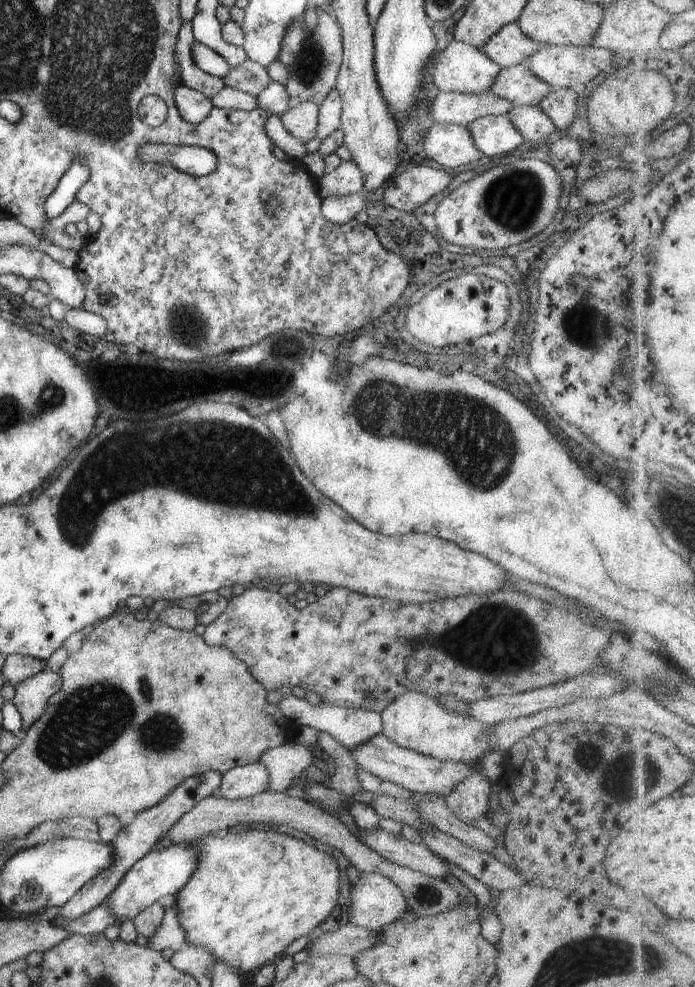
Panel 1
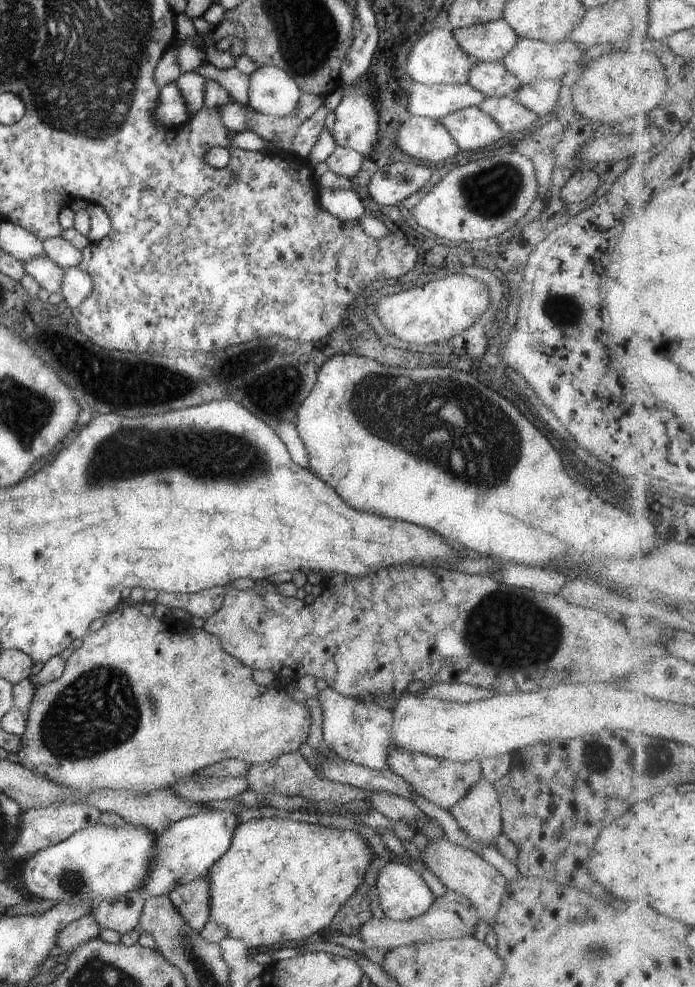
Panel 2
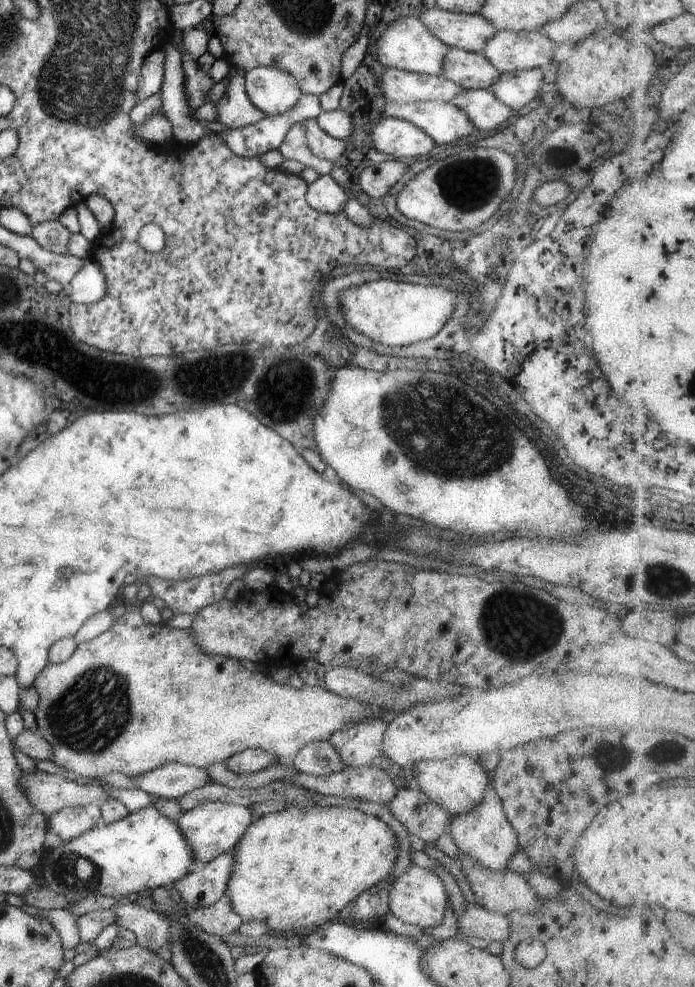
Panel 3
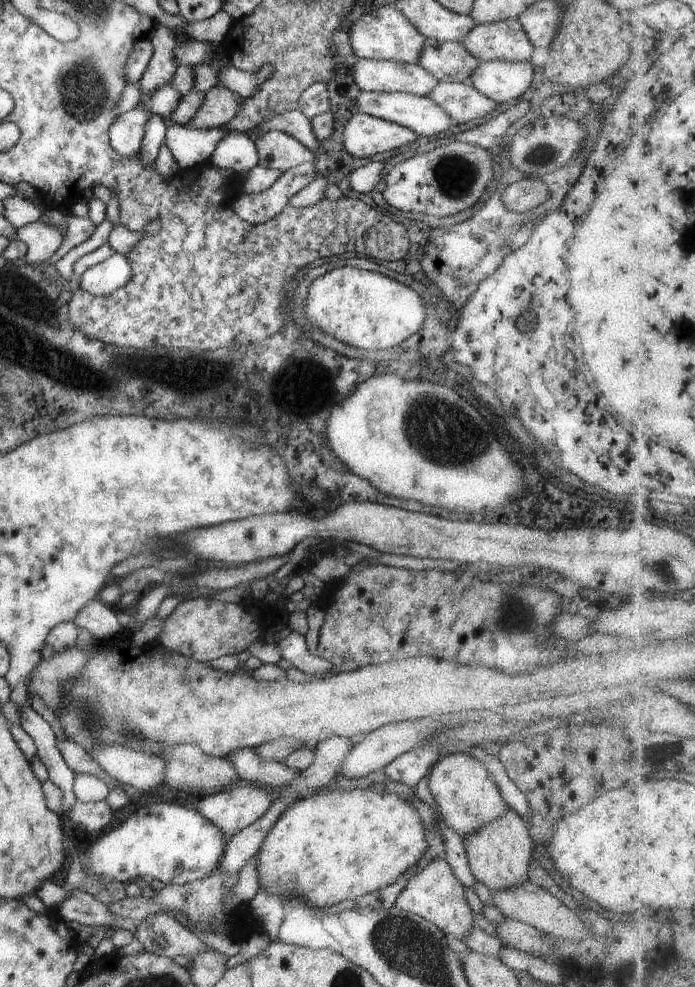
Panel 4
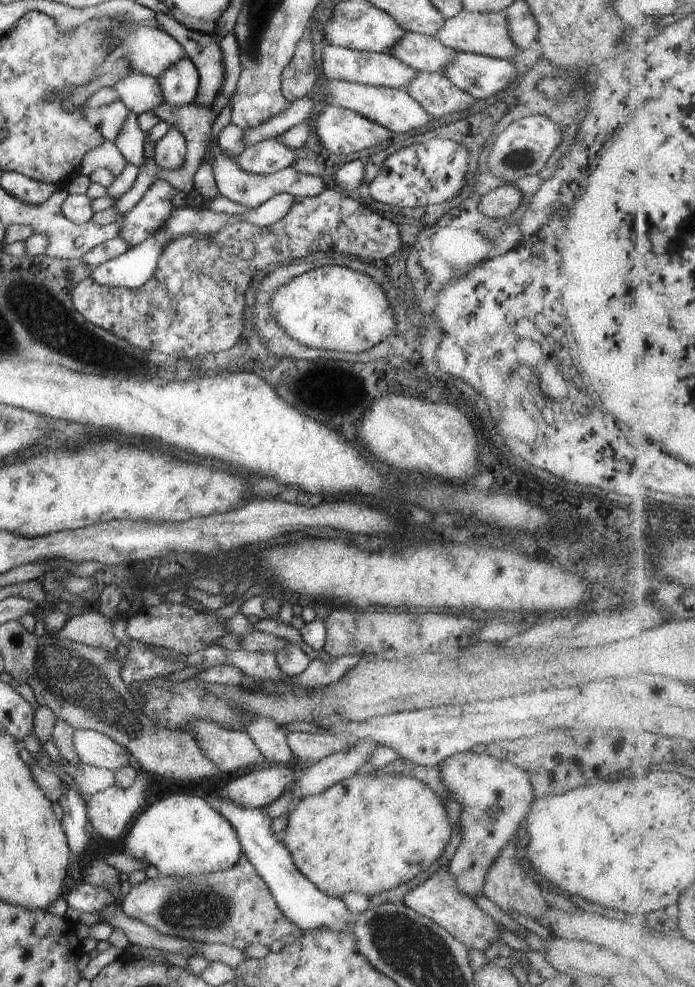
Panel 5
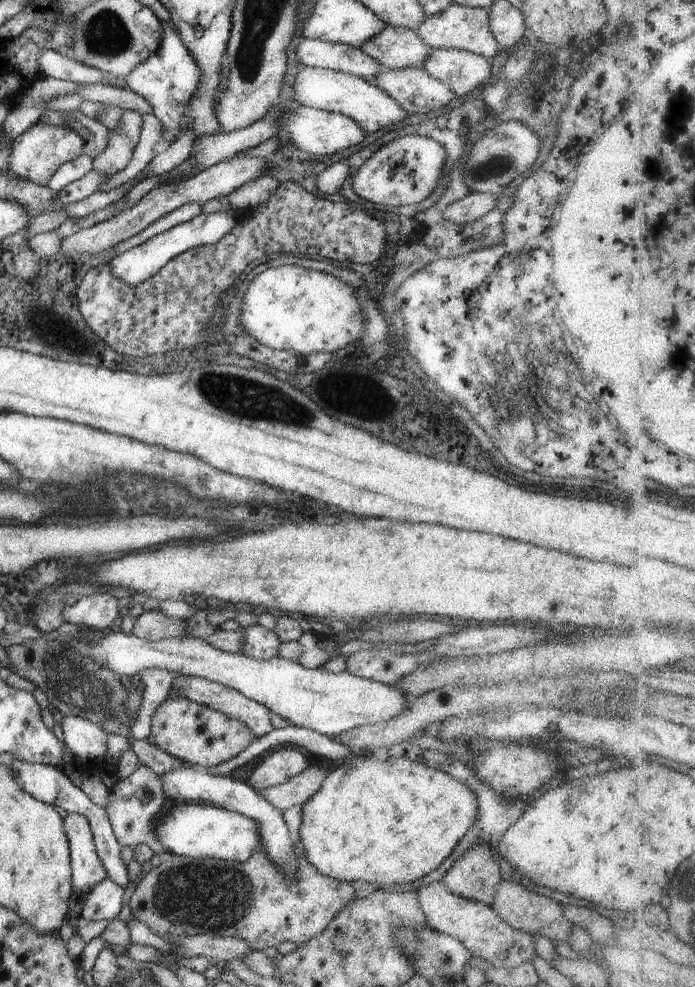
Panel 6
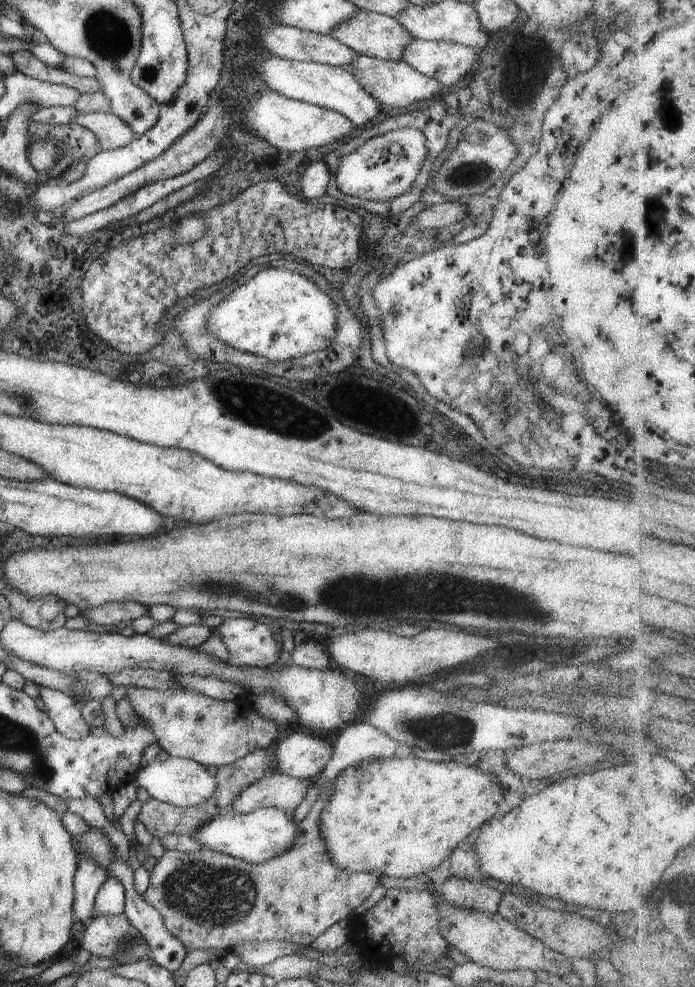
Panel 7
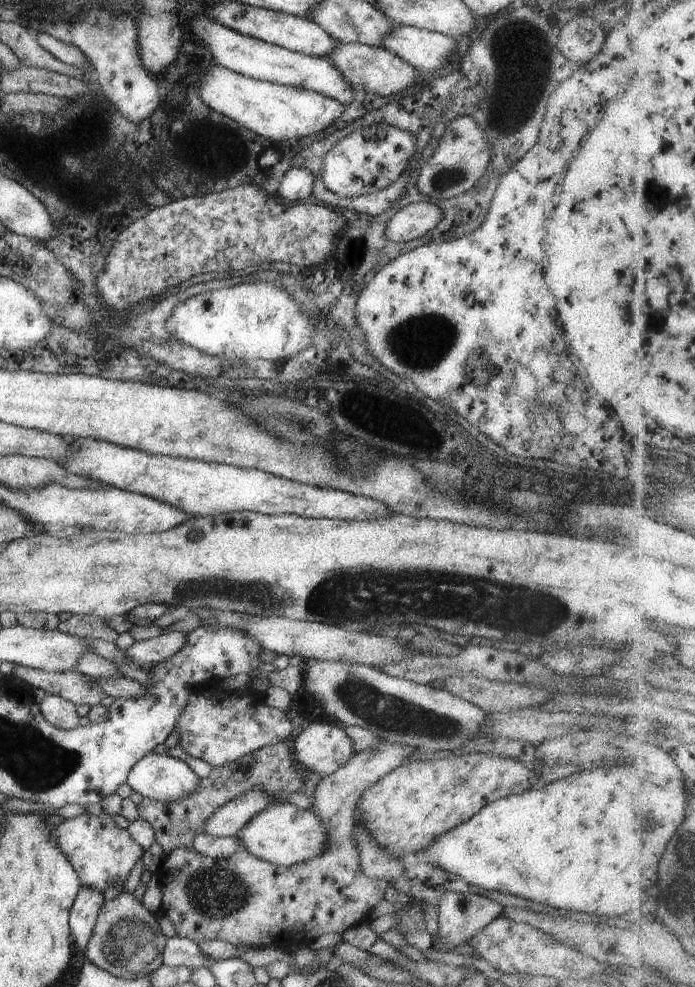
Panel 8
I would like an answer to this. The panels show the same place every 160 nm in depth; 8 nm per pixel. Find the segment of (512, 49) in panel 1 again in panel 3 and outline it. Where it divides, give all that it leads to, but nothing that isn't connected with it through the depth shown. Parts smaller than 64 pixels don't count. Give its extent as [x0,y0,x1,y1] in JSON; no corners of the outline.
[417,7,498,53]

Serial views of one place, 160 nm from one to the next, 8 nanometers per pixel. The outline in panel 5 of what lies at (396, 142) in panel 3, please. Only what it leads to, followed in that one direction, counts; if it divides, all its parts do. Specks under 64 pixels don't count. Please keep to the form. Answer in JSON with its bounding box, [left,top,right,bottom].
[312,104,395,153]

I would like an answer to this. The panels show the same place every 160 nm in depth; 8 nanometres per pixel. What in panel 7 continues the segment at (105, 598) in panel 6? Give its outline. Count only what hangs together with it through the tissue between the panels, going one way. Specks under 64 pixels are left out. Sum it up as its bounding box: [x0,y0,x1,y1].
[83,602,148,626]

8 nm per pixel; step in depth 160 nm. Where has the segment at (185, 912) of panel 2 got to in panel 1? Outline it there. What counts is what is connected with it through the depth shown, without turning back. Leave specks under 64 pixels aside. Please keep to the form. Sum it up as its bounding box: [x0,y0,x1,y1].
[146,902,189,952]

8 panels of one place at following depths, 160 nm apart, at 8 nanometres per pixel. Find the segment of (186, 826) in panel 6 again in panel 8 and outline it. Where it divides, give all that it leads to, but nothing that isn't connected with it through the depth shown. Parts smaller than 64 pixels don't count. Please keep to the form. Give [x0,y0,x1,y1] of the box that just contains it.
[234,801,333,867]

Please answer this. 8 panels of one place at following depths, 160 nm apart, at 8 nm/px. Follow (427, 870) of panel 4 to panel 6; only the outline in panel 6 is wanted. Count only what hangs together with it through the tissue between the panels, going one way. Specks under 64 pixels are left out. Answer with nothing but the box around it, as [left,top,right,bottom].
[416,879,535,967]

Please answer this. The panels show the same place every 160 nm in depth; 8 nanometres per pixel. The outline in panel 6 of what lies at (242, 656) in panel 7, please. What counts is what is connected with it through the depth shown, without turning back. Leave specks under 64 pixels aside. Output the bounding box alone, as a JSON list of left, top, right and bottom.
[237,624,281,659]

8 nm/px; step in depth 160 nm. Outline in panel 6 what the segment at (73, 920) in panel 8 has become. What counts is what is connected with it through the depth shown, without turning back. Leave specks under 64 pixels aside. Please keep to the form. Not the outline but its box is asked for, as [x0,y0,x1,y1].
[62,813,106,893]

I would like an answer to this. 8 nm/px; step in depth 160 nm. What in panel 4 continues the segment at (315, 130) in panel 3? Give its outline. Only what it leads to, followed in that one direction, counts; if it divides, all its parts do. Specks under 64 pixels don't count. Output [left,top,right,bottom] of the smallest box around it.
[253,108,320,152]

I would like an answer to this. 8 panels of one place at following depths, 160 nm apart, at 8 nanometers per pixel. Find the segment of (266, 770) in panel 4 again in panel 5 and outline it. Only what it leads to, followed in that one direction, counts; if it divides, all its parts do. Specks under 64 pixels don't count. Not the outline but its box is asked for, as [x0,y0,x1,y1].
[179,718,265,772]

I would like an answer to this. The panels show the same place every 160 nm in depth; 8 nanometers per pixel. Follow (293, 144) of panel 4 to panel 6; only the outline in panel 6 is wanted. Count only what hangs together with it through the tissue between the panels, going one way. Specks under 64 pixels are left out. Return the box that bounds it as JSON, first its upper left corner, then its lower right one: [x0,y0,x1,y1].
[58,156,265,255]

